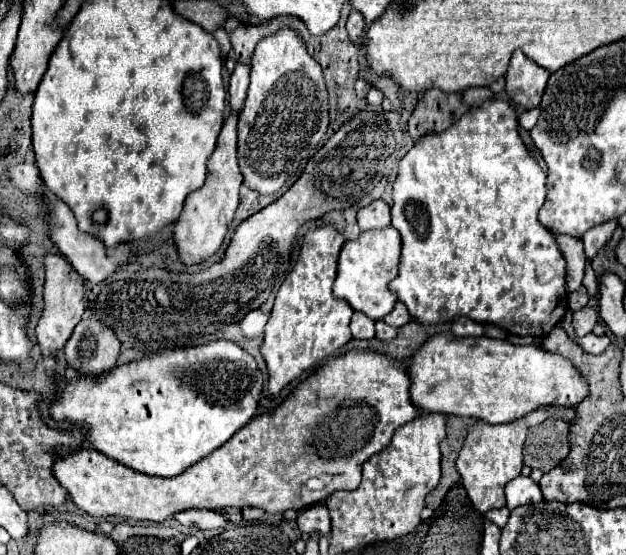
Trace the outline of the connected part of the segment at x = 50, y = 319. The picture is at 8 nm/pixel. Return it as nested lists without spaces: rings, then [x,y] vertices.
[[[47,255],[45,257],[45,309],[39,319],[39,325],[35,329],[37,335],[37,345],[41,347],[43,357],[55,357],[61,355],[67,339],[71,337],[75,325],[81,321],[81,315],[85,313],[85,289],[83,289],[83,279],[73,271],[69,261],[57,255]]]

